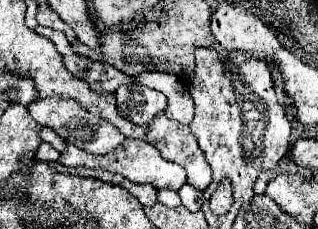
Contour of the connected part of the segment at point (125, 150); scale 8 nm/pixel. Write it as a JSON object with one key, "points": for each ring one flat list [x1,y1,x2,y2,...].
{"points":[[126,138,116,150,112,150,106,156,92,156,92,154,86,154,84,150,78,150,76,146,70,146,68,144,66,150,60,154,60,160,58,162,64,164,64,166,84,166,84,168,110,170,114,174,122,174,124,178,128,178,134,184,150,184,156,190,160,190,160,188,180,190,182,184,186,184,186,172,182,170,182,166,164,160,160,156,160,152,152,144,148,144,144,140,134,140,134,138,130,138,130,140]]}

